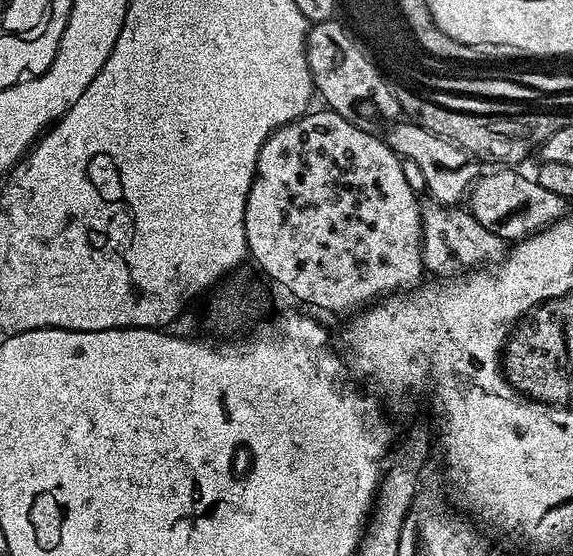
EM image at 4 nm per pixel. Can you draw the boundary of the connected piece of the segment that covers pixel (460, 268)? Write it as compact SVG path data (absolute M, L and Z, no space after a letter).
M427 203L422 209L422 266L434 278L458 278L471 270L501 261L508 251L507 241L501 240L488 226L480 226L474 213L462 206Z

